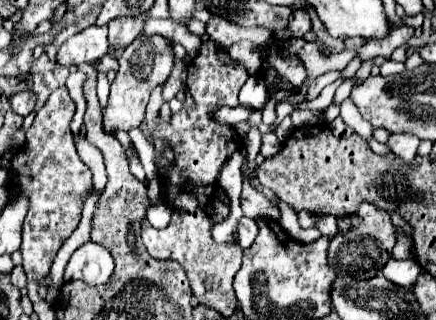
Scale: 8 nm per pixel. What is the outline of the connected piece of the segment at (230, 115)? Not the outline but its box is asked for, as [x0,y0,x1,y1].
[214,107,250,125]

